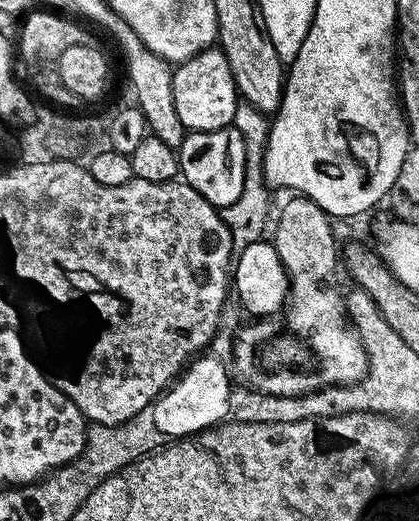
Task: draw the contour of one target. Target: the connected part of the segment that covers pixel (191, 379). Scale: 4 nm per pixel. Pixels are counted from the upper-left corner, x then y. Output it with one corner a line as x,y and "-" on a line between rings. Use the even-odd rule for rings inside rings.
206,355
194,358
172,386
150,406
158,436
169,437
167,439
194,436
228,418
233,386
228,366
219,358

